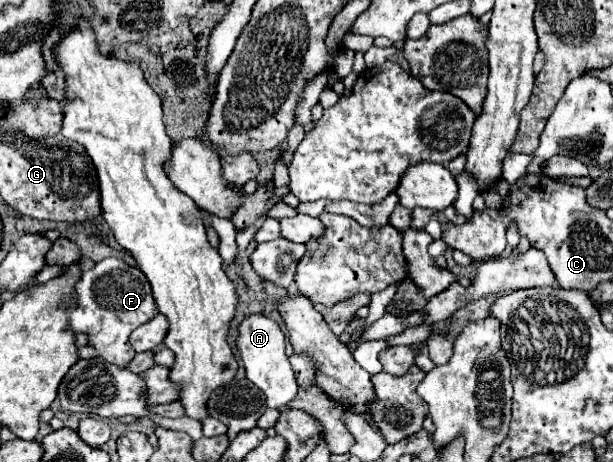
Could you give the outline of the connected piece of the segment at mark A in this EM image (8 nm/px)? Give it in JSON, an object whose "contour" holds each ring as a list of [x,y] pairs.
{"contour":[[[250,314],[246,316],[236,332],[236,348],[240,352],[240,358],[246,368],[246,376],[250,382],[254,382],[256,388],[260,388],[266,394],[266,406],[268,408],[280,408],[288,404],[296,392],[298,384],[292,372],[292,366],[284,354],[284,332],[272,318],[264,314]]]}

